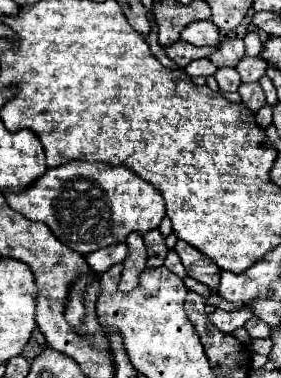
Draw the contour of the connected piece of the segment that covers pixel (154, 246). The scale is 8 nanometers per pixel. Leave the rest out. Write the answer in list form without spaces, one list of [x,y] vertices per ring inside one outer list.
[[[149,230],[145,234],[145,244],[147,244],[147,250],[149,250],[149,262],[147,262],[147,266],[149,268],[161,266],[163,260],[165,260],[165,254],[167,254],[165,238],[161,236],[161,232],[159,230]]]

